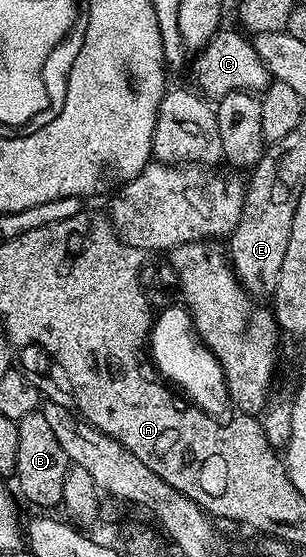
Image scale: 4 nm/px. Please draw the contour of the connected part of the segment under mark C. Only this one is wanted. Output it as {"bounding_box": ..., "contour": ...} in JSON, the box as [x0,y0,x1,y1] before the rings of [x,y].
{"bounding_box":[193,28,272,103],"contour":[[[219,28],[214,38],[197,50],[193,82],[197,92],[214,103],[229,93],[262,95],[272,82],[268,67],[264,67],[264,59],[256,55],[256,47],[249,36],[243,35],[237,28],[226,28]]]}

